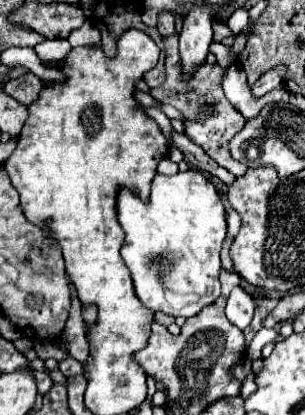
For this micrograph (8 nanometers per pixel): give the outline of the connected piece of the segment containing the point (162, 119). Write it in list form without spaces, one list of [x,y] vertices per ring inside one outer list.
[[[142,107],[142,109],[146,113],[146,115],[151,117],[158,123],[160,130],[168,140],[168,143],[171,145],[170,134],[173,130],[173,127],[171,125],[170,119],[162,111],[155,107]]]

